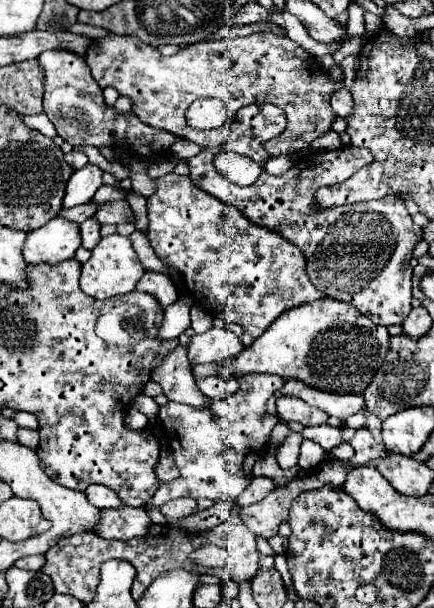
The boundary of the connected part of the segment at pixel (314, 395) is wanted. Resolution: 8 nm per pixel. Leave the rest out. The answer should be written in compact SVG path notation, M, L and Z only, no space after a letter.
M293 379L293 381L287 381L275 395L272 395L267 402L267 412L270 415L276 414L275 401L279 395L293 395L293 397L299 397L303 399L305 403L325 411L327 415L335 415L339 419L347 419L349 415L361 411L365 407L365 401L363 401L363 395L353 395L353 393L325 393L325 391L319 391L311 385L305 385L303 381L299 379Z

